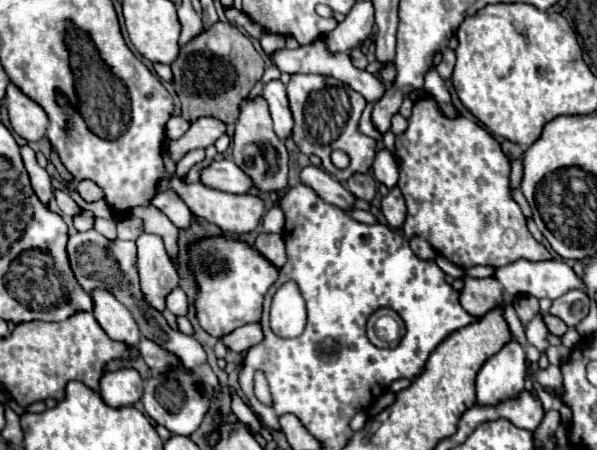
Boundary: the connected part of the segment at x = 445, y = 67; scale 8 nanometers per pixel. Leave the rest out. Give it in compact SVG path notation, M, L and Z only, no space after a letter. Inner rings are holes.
M446 49L442 55L444 55L444 57L442 57L442 61L440 61L438 65L434 65L434 69L436 69L436 73L446 81L446 79L450 79L450 77L452 77L456 57L454 57L454 51L452 51L452 49Z

